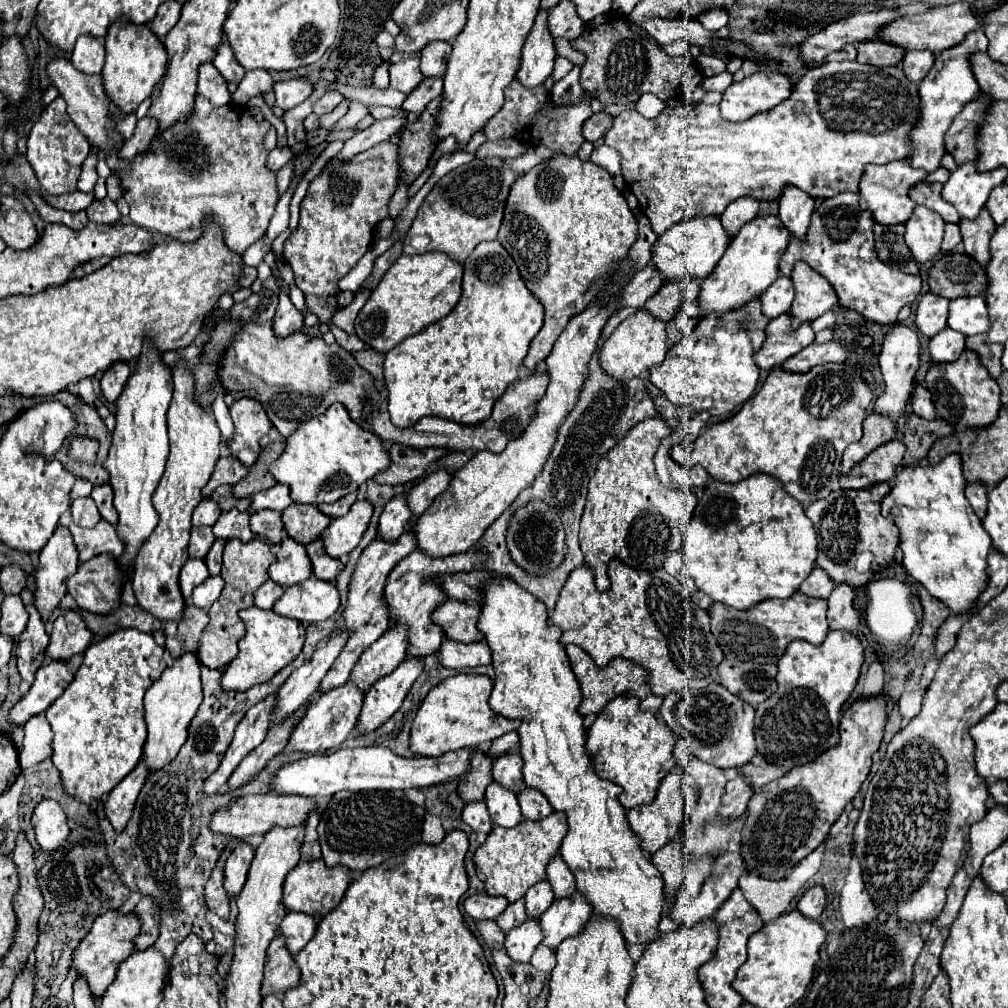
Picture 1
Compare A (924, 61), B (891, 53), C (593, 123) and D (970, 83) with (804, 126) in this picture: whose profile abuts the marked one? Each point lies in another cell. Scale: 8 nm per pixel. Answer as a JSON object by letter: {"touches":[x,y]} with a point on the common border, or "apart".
{"A":{"touches":[906,75]},"B":{"touches":[876,65]},"C":{"touches":[610,127]},"D":{"touches":[918,121]}}

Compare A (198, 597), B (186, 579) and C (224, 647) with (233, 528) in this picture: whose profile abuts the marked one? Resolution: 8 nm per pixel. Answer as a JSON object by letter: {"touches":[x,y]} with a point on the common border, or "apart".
{"A":"apart","B":"apart","C":{"touches":[241,540]}}

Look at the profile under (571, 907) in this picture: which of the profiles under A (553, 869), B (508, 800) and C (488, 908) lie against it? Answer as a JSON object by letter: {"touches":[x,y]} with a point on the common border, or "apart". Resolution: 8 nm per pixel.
{"A":{"touches":[567,896]},"B":"apart","C":"apart"}

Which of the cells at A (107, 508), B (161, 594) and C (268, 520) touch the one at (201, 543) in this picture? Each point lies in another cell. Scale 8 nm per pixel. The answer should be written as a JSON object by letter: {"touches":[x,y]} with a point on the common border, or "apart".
{"A":"apart","B":{"touches":[188,542]},"C":"apart"}

